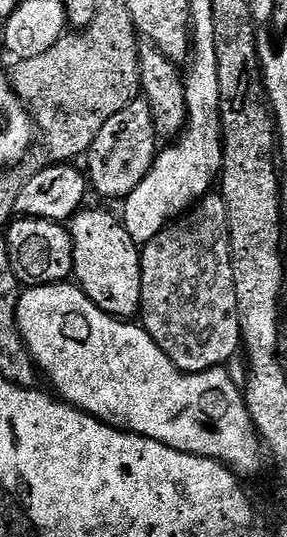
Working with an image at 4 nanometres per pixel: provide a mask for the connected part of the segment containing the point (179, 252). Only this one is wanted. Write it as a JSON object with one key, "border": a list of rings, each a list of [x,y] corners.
{"border":[[[207,194],[180,220],[172,222],[141,249],[142,299],[140,322],[146,333],[182,373],[226,366],[240,352],[240,316],[229,247],[228,212],[222,194]]]}

